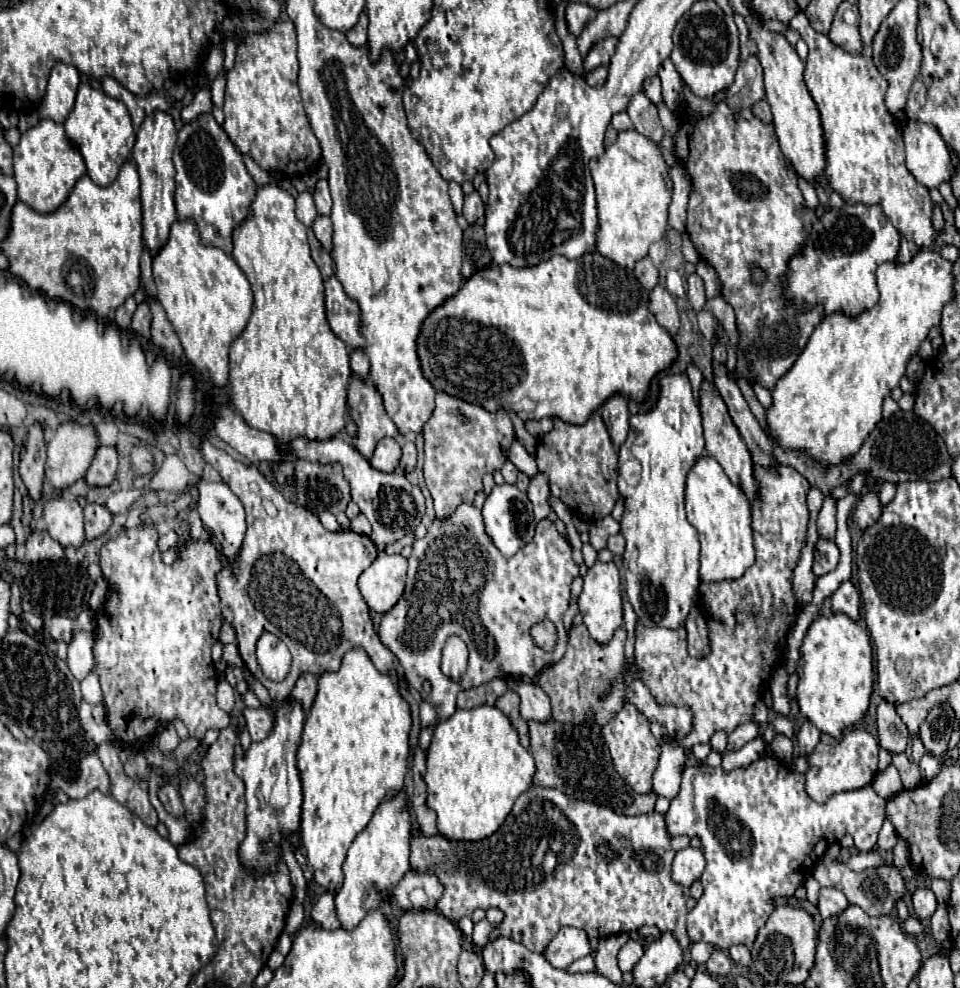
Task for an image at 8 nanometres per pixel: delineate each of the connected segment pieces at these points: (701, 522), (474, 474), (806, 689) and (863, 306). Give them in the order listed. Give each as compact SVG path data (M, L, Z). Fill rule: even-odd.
M701 456L687 474L685 488L687 520L695 526L701 540L701 578L705 582L721 582L741 578L755 562L751 508L739 486L735 486L719 462L711 456Z
M437 394L435 410L423 426L425 436L423 472L425 484L435 502L437 518L447 518L447 514L453 514L461 502L473 502L475 494L483 490L481 484L483 474L501 468L501 464L505 462L503 454L511 446L510 432L507 429L510 426L513 424L505 410L491 414L481 406L463 402L459 398L451 398L447 394Z
M845 614L819 616L805 634L801 662L797 686L801 716L831 738L839 738L845 730L861 724L873 692L873 650L869 634Z
M847 204L843 208L831 208L829 212L825 212L821 216L821 220L817 224L813 224L813 232L811 232L807 244L803 246L801 254L791 260L789 276L787 276L789 284L785 288L785 296L793 298L795 306L801 310L811 308L821 302L825 306L825 314L843 310L843 312L855 316L855 314L871 308L879 300L875 270L883 262L895 260L897 252L899 252L899 232L895 230L895 226L891 226L889 218L885 216L885 212L879 204L875 204L875 206Z

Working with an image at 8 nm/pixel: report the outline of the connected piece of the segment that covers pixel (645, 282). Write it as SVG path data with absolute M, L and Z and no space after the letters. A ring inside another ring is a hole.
M650 258L637 260L633 274L635 274L635 278L641 282L641 286L647 288L647 290L655 288L655 284L657 284L657 280L659 280L659 272L657 272L657 268L653 266Z

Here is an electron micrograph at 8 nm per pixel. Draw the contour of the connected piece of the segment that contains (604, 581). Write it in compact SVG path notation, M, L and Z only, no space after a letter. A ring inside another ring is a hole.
M595 562L583 576L583 592L579 596L579 612L583 614L589 634L599 642L607 644L613 632L623 624L621 610L621 590L619 590L619 570L615 562Z

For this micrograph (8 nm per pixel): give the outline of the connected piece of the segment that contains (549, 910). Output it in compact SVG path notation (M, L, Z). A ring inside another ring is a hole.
M531 786L525 794L521 794L517 798L517 802L515 802L511 814L507 816L507 820L503 822L503 826L495 834L491 834L489 838L483 838L483 840L477 840L477 842L469 842L469 840L447 840L441 834L425 836L419 828L415 828L411 832L411 858L409 858L409 864L411 864L411 870L415 870L415 872L427 872L427 874L435 874L439 878L439 882L443 886L443 894L441 894L441 898L437 902L437 908L451 922L457 922L463 916L471 916L473 910L477 910L477 908L481 908L481 910L489 910L489 908L503 910L505 918L491 932L488 942L500 936L505 936L505 938L513 938L515 942L523 944L531 952L543 954L545 946L551 942L551 938L555 938L555 934L563 926L583 928L583 930L587 930L589 938L595 938L595 940L601 940L601 938L607 938L607 936L613 936L613 934L621 934L621 932L627 934L627 932L637 930L641 926L657 926L661 932L671 932L677 938L679 946L685 950L691 944L691 940L687 936L687 930L685 930L685 916L687 916L685 902L689 898L689 888L679 886L679 884L675 884L671 880L671 862L673 862L673 856L675 856L675 850L671 848L671 838L667 838L667 824L665 824L663 814L651 812L651 814L641 814L641 816L623 816L623 814L615 814L611 808L597 806L593 802L583 802L583 800L567 798L559 790Z

